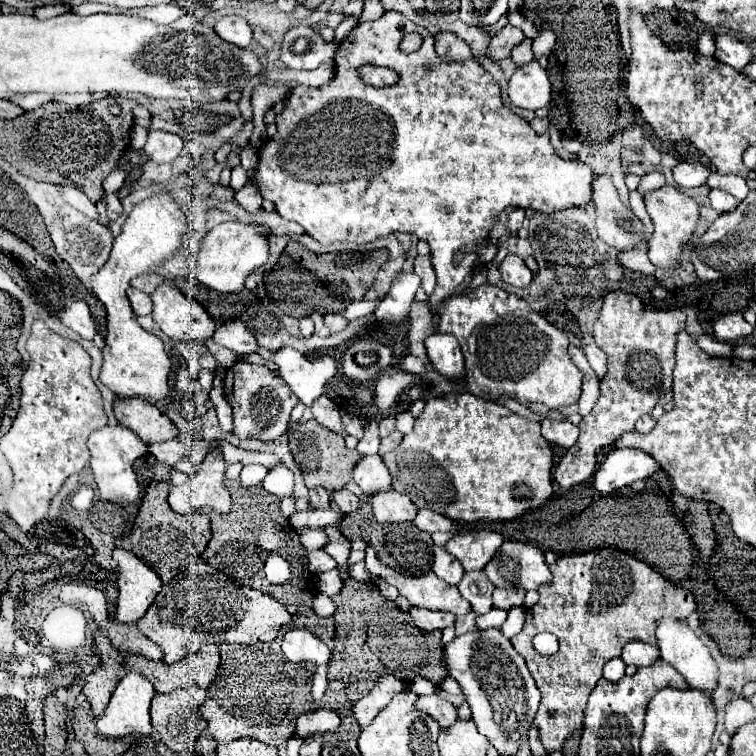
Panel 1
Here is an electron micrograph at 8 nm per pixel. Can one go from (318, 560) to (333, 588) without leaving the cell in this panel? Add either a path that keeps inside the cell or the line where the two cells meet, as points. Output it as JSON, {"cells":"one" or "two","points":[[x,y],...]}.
{"cells":"two","points":[[313,577],[315,575],[321,574],[322,572],[333,570],[336,567]]}

